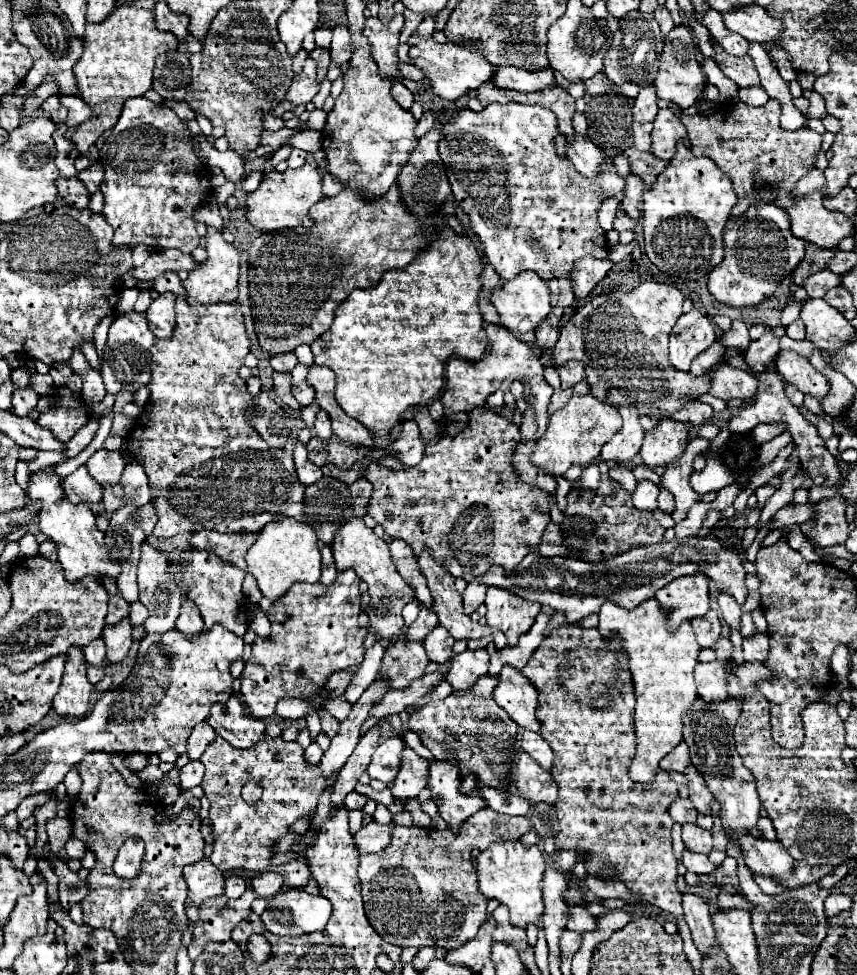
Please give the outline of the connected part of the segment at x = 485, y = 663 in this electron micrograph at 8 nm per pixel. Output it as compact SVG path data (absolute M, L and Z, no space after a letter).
M487 649L477 651L463 651L451 659L451 669L447 671L445 681L451 683L455 691L467 689L479 679L481 675L487 675L489 669L489 653Z

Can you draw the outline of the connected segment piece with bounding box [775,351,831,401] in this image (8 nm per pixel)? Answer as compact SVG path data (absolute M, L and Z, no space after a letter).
M779 351L777 355L777 371L781 373L781 377L797 387L801 393L815 397L817 401L823 401L829 395L829 381L801 355L797 355L795 351Z

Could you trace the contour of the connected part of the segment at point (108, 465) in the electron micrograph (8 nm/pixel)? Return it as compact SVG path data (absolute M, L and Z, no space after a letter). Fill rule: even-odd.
M99 449L89 461L87 461L87 469L89 473L103 483L103 487L111 487L117 485L121 479L121 473L125 469L125 463L119 455L119 451L107 451L107 449Z

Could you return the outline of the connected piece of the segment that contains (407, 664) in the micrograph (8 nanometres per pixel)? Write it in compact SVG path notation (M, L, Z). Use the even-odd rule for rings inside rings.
M397 641L385 649L379 675L391 675L395 679L393 689L407 689L411 681L425 675L429 659L421 641Z

